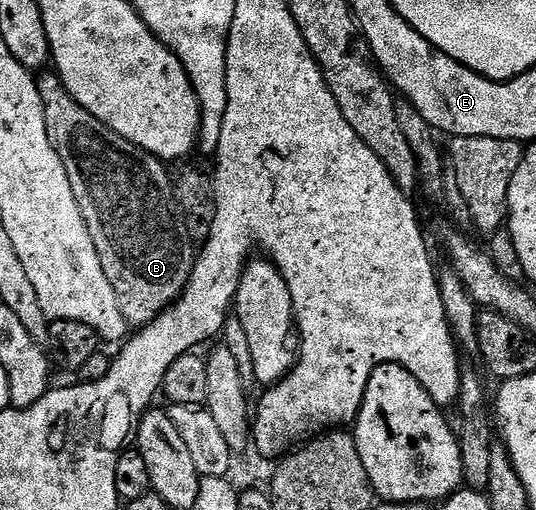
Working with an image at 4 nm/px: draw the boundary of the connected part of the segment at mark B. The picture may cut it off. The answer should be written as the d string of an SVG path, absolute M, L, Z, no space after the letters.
M43 72L37 83L40 103L44 103L44 127L48 127L48 139L56 155L60 155L60 163L64 163L68 183L72 183L72 195L76 195L80 215L88 227L88 235L92 235L96 255L100 255L100 267L104 267L104 275L108 275L108 283L112 283L112 291L116 291L127 326L146 325L182 296L194 269L196 253L190 250L191 242L182 228L180 214L174 204L171 174L166 174L167 166L157 157L116 135L116 131L84 111L84 107L72 99L57 72Z

